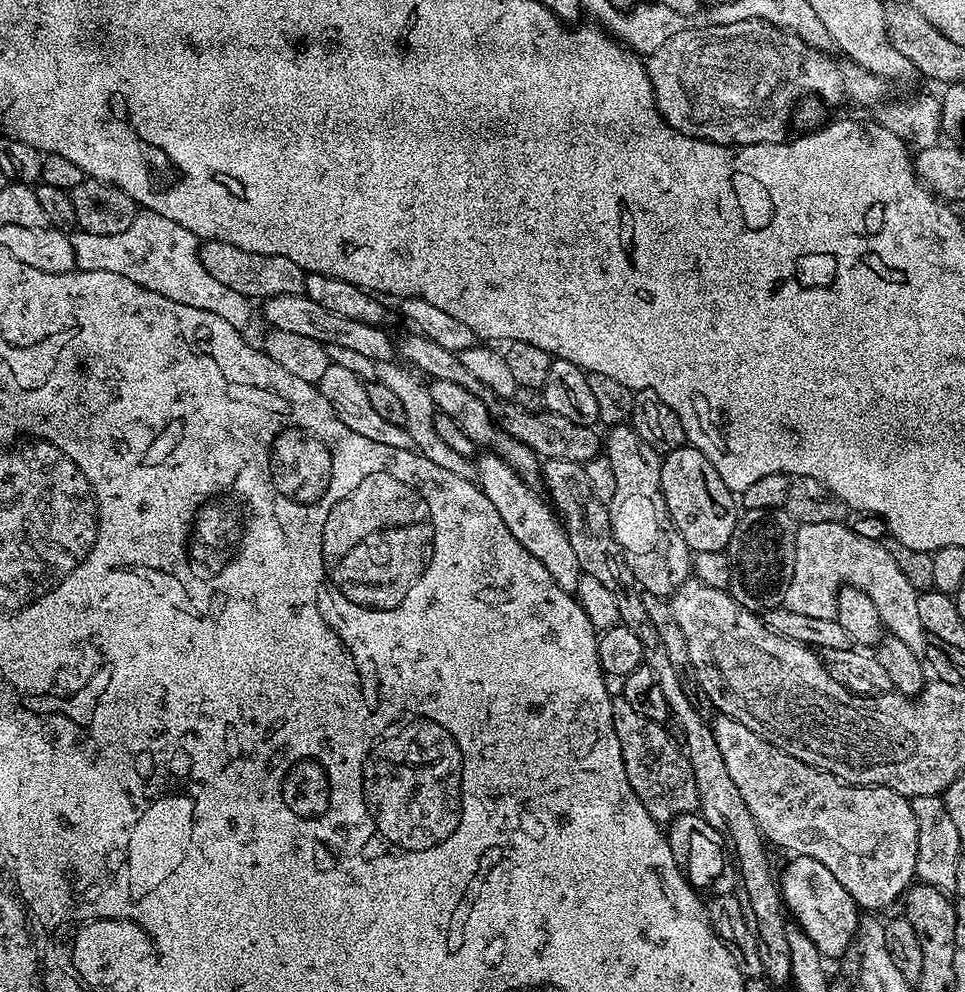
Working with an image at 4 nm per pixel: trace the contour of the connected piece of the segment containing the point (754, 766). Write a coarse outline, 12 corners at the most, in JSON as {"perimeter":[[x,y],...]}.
{"perimeter":[[734,718],[714,742],[765,841],[879,913],[916,880],[909,797]]}

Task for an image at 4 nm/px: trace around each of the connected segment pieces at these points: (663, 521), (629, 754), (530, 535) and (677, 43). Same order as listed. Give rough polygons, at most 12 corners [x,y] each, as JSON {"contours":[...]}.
{"contours":[[[613,424],[610,526],[637,585],[671,598],[692,556],[666,510],[661,453]],[[613,699],[626,778],[664,826],[696,812],[694,770],[665,725]],[[501,456],[476,480],[506,530],[575,593],[578,557],[552,506]],[[752,20],[687,26],[646,60],[660,117],[783,144],[794,109],[883,76]]]}

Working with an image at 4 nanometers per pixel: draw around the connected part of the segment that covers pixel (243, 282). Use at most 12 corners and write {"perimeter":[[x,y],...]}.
{"perimeter":[[206,240],[200,261],[249,298],[301,295],[290,258]]}

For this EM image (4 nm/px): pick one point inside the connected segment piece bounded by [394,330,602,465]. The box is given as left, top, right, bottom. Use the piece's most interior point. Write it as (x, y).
(552, 437)

